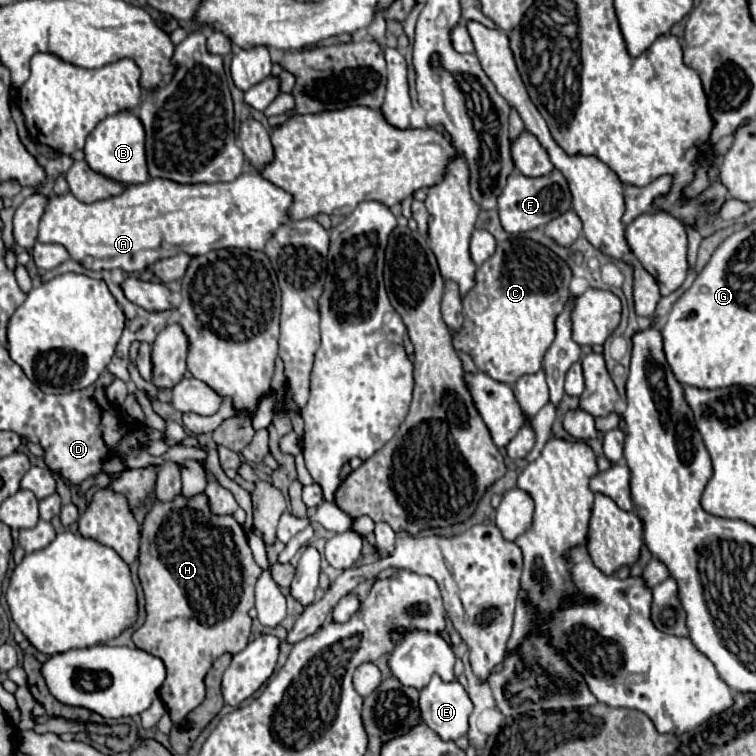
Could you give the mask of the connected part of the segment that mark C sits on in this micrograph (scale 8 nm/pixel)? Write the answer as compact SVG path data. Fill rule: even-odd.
M510 238L510 240L506 240L506 242L498 242L494 256L490 256L490 258L478 268L478 272L476 272L476 286L474 286L474 288L464 296L464 300L462 300L462 302L464 302L464 312L462 312L462 314L464 314L464 330L454 336L454 348L456 348L456 350L462 350L462 352L468 352L468 354L472 356L472 360L476 362L476 366L478 366L484 374L488 374L490 378L494 378L494 380L498 380L498 382L504 382L504 384L514 384L520 376L538 372L538 370L542 368L542 358L544 358L546 350L550 348L550 344L552 344L552 340L554 340L554 322L556 322L558 314L564 310L566 302L570 300L570 288L568 288L570 280L572 280L572 270L570 270L570 266L568 266L558 254L554 254L552 250L548 250L546 246L542 246L542 244L534 242L534 240L528 240L528 238Z

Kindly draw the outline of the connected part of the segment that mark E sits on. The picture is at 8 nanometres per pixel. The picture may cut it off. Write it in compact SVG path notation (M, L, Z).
M438 674L420 690L422 720L442 738L458 740L468 732L472 700L460 682L444 682Z

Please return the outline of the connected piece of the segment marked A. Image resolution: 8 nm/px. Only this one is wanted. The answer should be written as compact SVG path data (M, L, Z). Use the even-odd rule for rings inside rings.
M244 172L232 182L196 186L180 186L164 178L150 178L144 184L128 186L118 196L98 200L92 204L80 202L70 192L50 194L44 214L40 218L38 242L62 244L68 250L68 254L88 270L122 268L124 272L142 272L156 260L176 256L180 252L198 256L220 248L264 250L264 244L268 242L268 238L272 238L278 226L290 222L290 206L292 196L286 190L262 178L258 172Z

